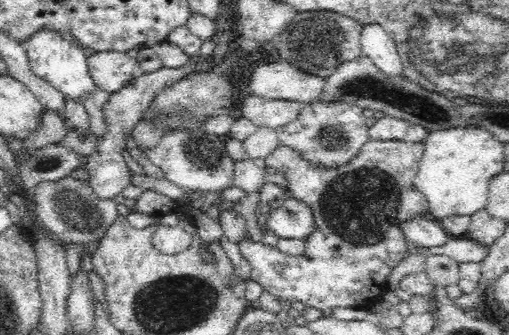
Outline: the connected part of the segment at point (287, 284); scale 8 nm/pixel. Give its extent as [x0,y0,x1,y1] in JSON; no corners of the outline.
[239,140,427,318]

